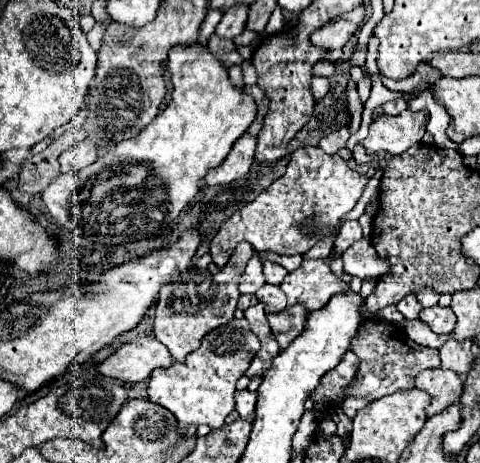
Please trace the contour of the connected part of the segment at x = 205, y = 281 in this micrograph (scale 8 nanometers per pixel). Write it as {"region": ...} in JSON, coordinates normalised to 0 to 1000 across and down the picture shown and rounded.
{"region":[[[502,523],[485,540],[477,566],[452,592],[440,592],[435,583],[398,579],[369,609],[344,613],[335,622],[327,661],[323,661],[319,721],[331,739],[340,739],[352,752],[365,782],[381,782],[394,760],[410,756],[419,730],[435,713],[444,713],[460,700],[473,700],[485,687],[494,644],[498,644],[498,600],[510,583],[510,570],[519,566],[519,557],[527,549],[531,549],[527,531],[515,523]]]}

